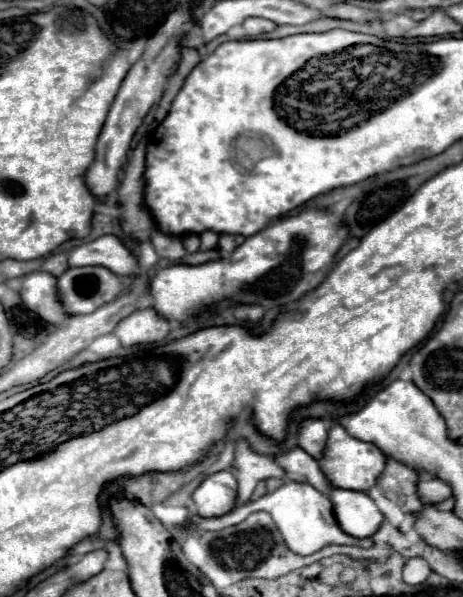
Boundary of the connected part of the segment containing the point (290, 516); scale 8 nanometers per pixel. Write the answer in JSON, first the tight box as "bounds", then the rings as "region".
{"bounds":[248,481,354,555],"region":[[[296,481],[282,483],[276,491],[266,493],[264,497],[260,497],[258,501],[252,501],[248,505],[250,505],[248,513],[252,513],[252,509],[266,511],[274,519],[276,527],[280,529],[288,549],[292,549],[298,555],[312,555],[330,543],[340,543],[340,545],[352,545],[354,543],[354,537],[346,535],[338,527],[334,511],[332,511],[332,503],[328,499],[328,493],[314,489],[310,483],[296,483]]]}

